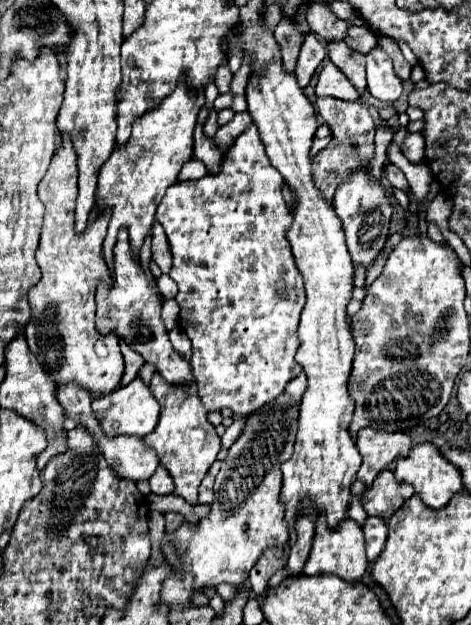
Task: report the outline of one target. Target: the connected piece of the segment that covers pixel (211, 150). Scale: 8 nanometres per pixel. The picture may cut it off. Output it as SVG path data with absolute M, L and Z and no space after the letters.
M197 125L195 133L193 133L193 157L203 161L207 165L209 173L217 173L219 171L219 159L223 157L223 153L213 143L213 139L203 133L201 125Z

